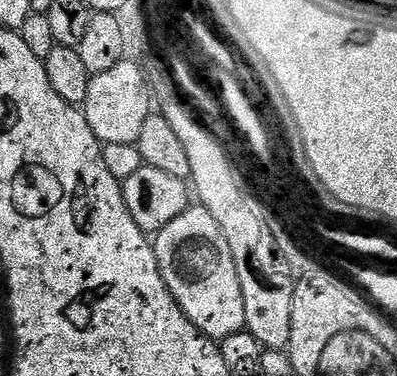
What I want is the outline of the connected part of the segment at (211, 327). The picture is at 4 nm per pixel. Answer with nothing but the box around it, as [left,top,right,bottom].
[152,206,245,341]

